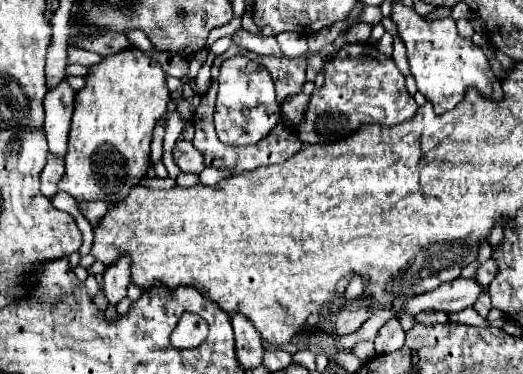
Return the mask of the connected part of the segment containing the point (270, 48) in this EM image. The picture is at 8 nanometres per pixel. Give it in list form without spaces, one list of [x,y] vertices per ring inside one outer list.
[[[241,28],[233,34],[233,42],[255,52],[255,54],[259,54],[259,56],[277,56],[277,58],[285,56],[273,36],[253,36]]]

